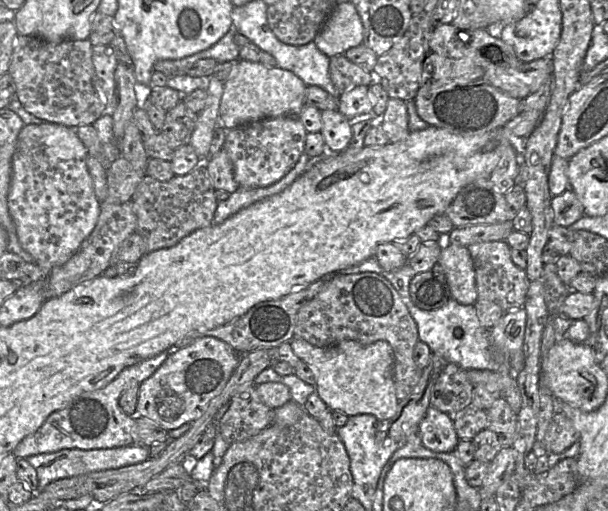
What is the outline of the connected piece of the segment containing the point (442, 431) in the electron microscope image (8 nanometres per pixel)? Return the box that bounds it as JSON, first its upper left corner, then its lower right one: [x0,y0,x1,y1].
[418,406,460,452]

